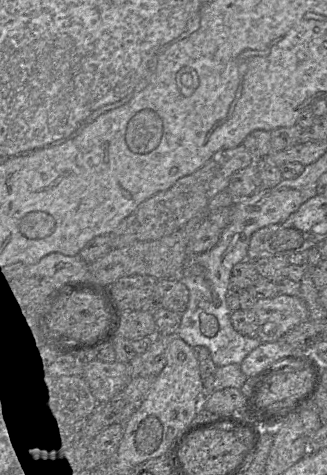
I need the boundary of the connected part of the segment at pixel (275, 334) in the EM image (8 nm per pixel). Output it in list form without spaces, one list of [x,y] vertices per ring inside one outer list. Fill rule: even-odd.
[[[280,294],[258,300],[254,307],[258,318],[257,338],[262,343],[279,341],[288,332],[309,320],[309,310],[301,297]]]

